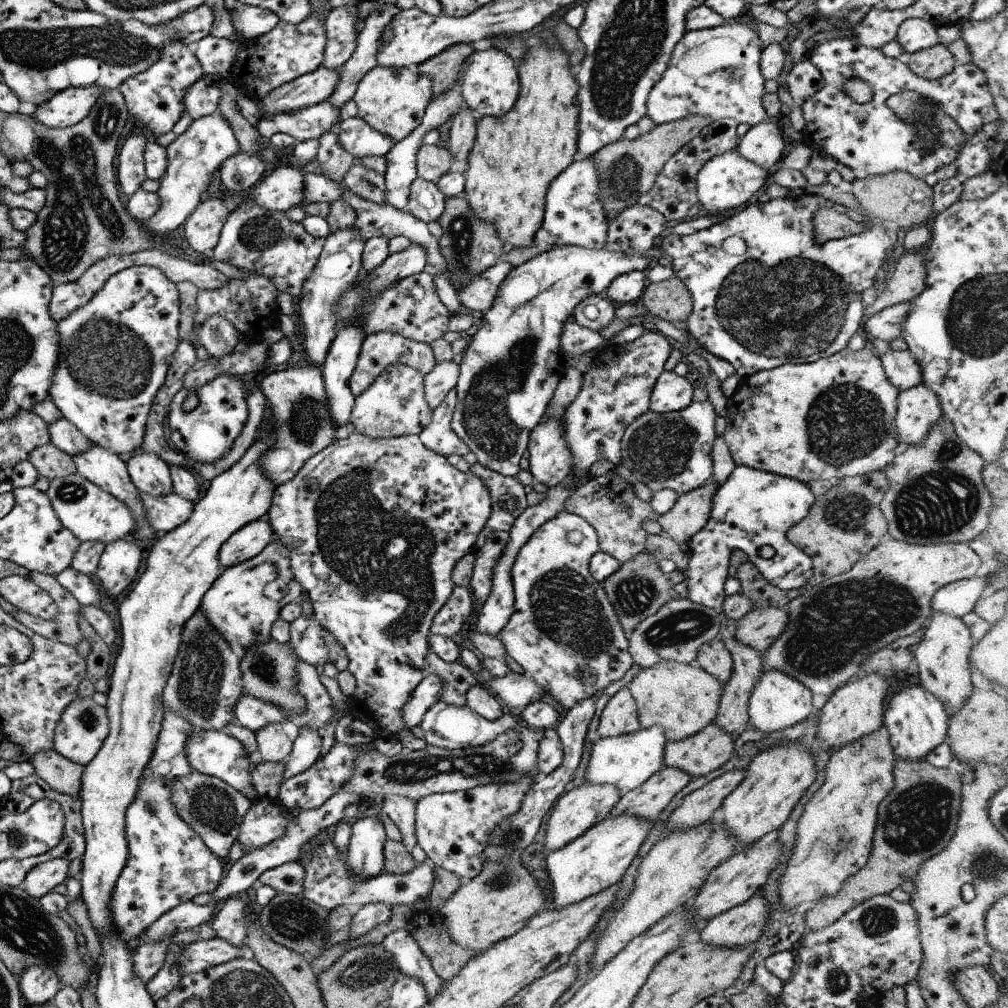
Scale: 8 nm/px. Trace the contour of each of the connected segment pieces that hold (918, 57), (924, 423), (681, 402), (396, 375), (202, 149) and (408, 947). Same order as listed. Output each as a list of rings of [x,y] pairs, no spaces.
[[[940,43],[931,48],[914,52],[906,64],[916,76],[926,78],[926,80],[943,78],[957,65],[947,46]]]
[[[919,385],[900,391],[894,420],[898,442],[909,446],[922,444],[942,416],[940,402],[930,388]]]
[[[664,371],[655,383],[650,411],[666,414],[684,410],[693,402],[694,387],[684,376],[678,376],[674,371]]]
[[[406,364],[386,366],[378,378],[355,398],[350,423],[359,434],[369,438],[393,438],[405,435],[420,435],[432,420],[432,408],[424,397],[422,372]]]
[[[216,110],[214,114],[194,119],[188,130],[167,148],[168,168],[157,191],[160,208],[152,218],[143,223],[142,228],[154,238],[161,239],[176,230],[206,198],[206,190],[218,174],[220,166],[239,153],[238,140],[222,112]]]
[[[408,929],[396,930],[388,934],[382,942],[382,948],[394,958],[399,970],[405,976],[414,976],[428,992],[429,1000],[436,998],[442,992],[442,980],[434,972],[430,960],[420,950],[420,946],[412,937]]]

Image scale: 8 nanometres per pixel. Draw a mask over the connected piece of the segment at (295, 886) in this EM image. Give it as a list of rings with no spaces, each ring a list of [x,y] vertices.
[[[291,861],[265,871],[259,880],[278,893],[298,895],[303,893],[304,868],[299,861]]]

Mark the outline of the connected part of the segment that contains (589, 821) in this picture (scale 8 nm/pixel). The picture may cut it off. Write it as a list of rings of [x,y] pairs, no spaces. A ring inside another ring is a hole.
[[[588,784],[572,788],[572,790],[562,794],[550,811],[547,829],[544,834],[544,850],[554,852],[564,848],[566,844],[573,842],[582,834],[585,834],[596,824],[604,821],[610,810],[616,806],[622,793],[618,792],[616,786],[612,784]]]

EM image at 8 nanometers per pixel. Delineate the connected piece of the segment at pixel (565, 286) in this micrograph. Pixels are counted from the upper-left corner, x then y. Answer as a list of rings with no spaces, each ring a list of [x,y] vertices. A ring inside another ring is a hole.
[[[659,244],[650,250],[650,256],[555,245],[525,264],[514,267],[500,284],[492,308],[483,314],[482,326],[470,333],[471,341],[459,365],[460,374],[455,388],[457,404],[451,426],[476,455],[479,464],[504,477],[517,477],[520,460],[527,456],[530,432],[545,418],[548,404],[568,368],[560,345],[568,317],[582,300],[604,292],[618,276],[634,270],[647,271],[652,258],[657,255],[666,258]]]

